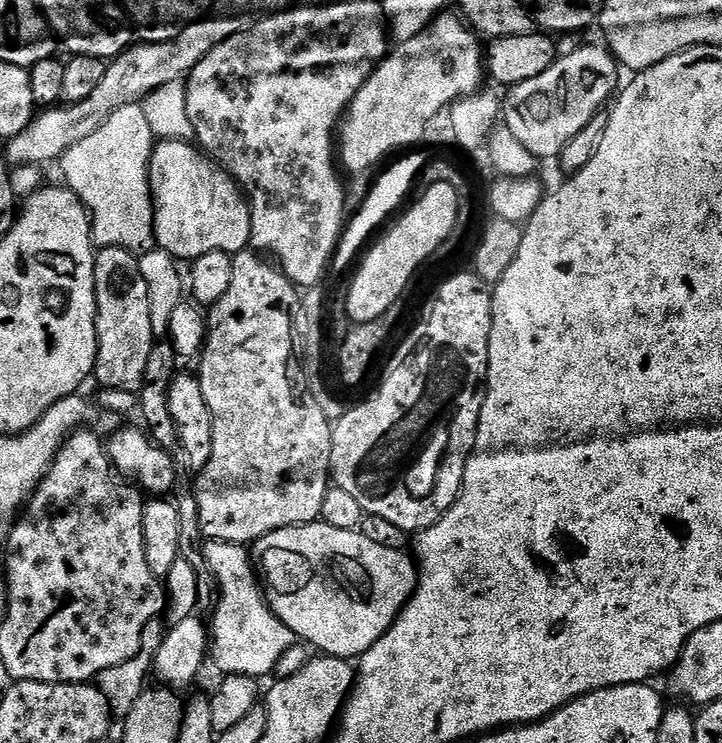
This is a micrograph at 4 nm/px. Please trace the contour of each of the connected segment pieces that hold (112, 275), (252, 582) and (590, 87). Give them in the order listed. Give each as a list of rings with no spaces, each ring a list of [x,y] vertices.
[[[122,247],[100,248],[96,253],[94,286],[96,287],[96,333],[100,343],[96,351],[94,380],[97,380],[97,385],[101,389],[113,388],[139,393],[145,385],[144,375],[147,372],[150,352],[158,343],[157,325],[150,316],[150,286],[146,286],[146,278],[142,278],[139,257]]]
[[[207,541],[202,549],[211,575],[215,575],[220,584],[220,598],[216,606],[210,634],[212,662],[215,662],[222,670],[223,675],[255,676],[257,678],[264,678],[264,675],[268,673],[271,675],[275,671],[282,654],[295,645],[296,637],[269,607],[260,585],[251,551],[245,545],[220,541]]]
[[[599,47],[576,48],[569,56],[556,59],[546,74],[530,78],[530,82],[511,85],[509,92],[512,93],[502,104],[503,127],[508,128],[537,161],[555,161],[568,143],[613,99],[621,69],[607,47]]]

